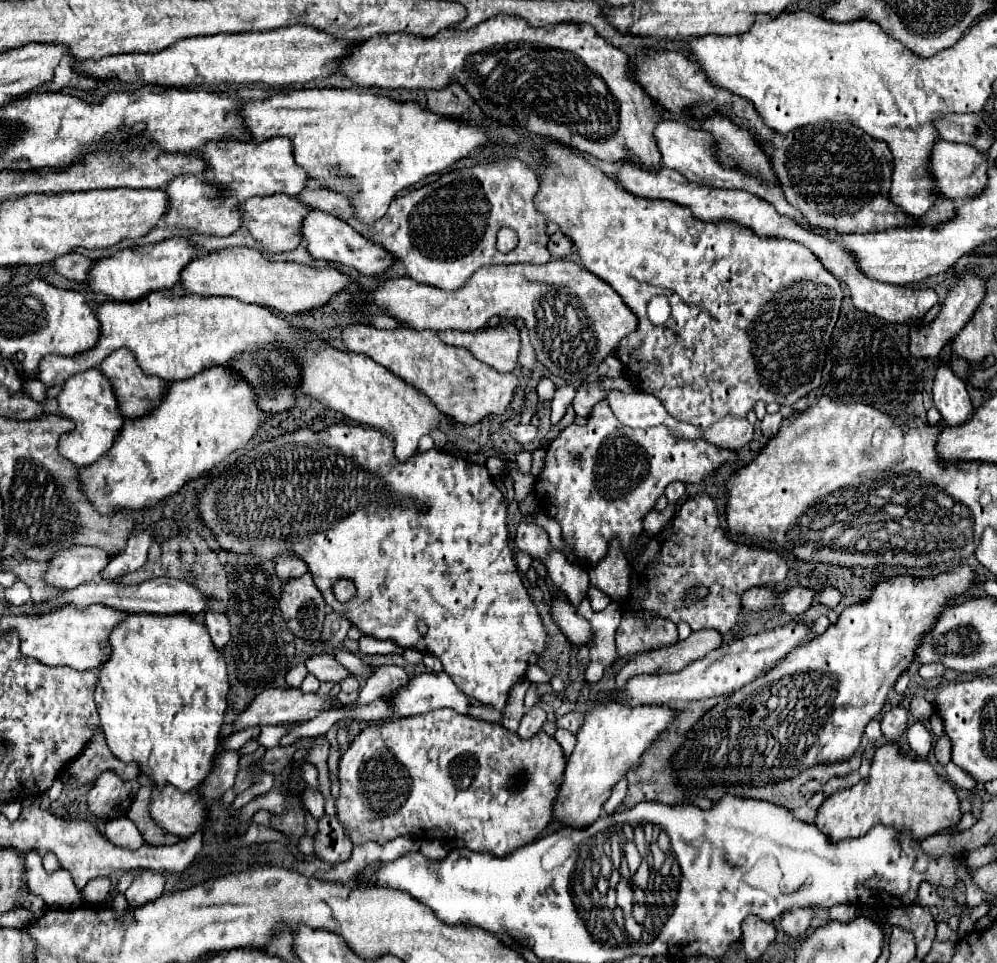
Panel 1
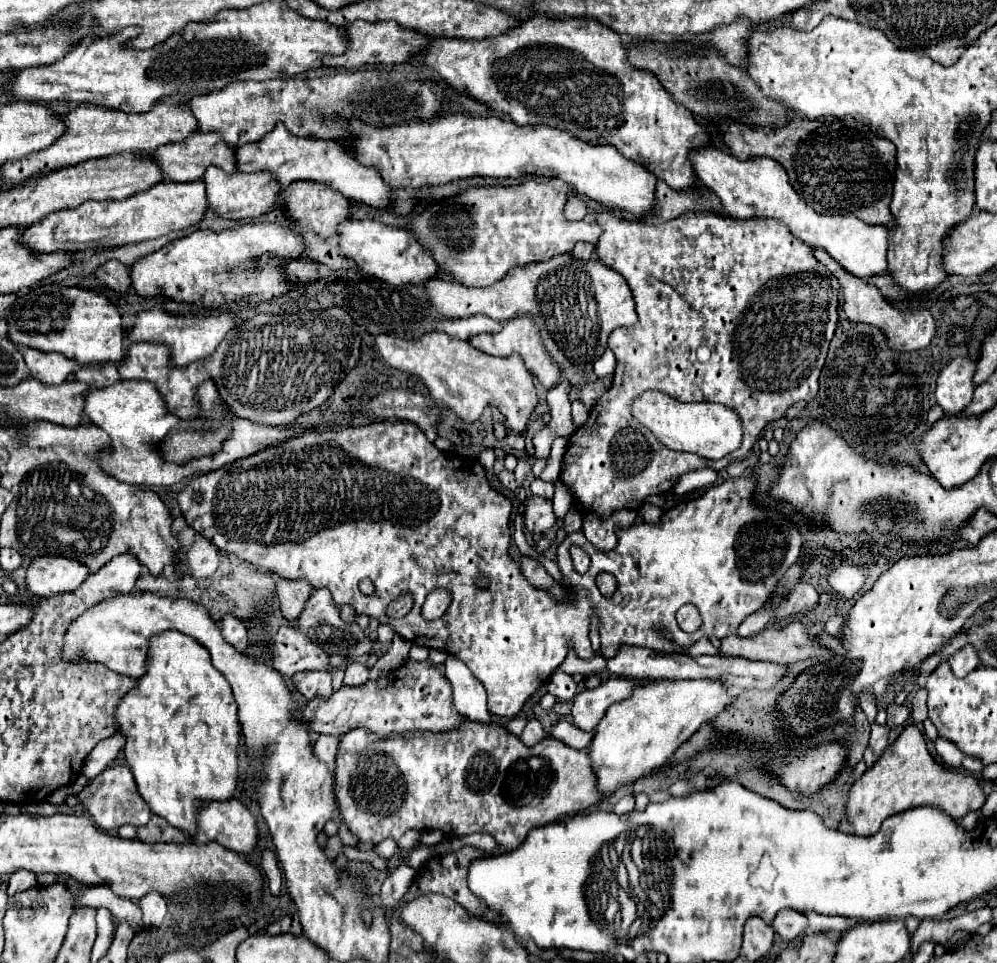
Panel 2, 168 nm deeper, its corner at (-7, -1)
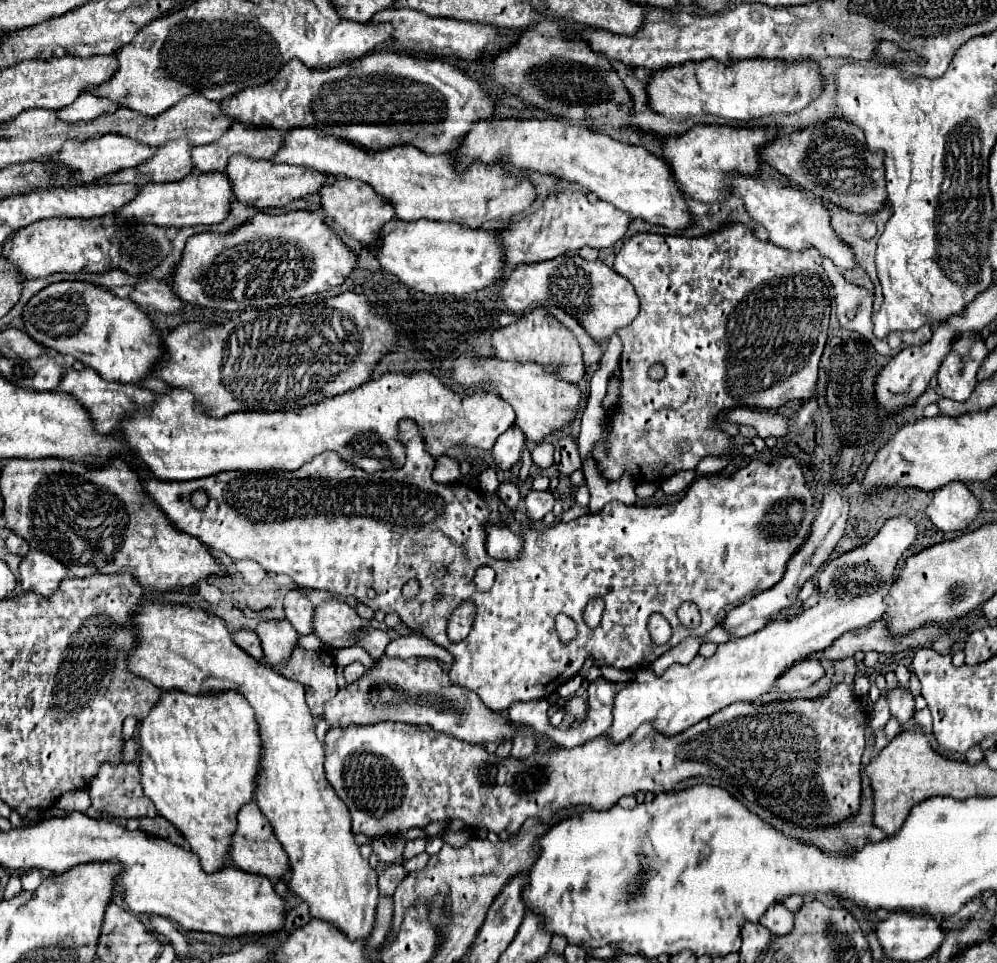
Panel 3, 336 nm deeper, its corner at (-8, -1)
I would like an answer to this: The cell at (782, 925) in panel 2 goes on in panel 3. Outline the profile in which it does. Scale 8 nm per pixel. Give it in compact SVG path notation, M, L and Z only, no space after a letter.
M772 906L760 918L760 924L766 926L774 936L786 936L794 930L794 914L786 906Z

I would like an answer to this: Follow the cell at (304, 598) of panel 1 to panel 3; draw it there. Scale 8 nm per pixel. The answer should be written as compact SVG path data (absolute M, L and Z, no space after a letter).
M324 600L314 608L314 634L322 640L328 648L350 648L350 646L362 646L370 652L370 656L380 658L386 650L386 644L390 642L388 634L380 628L374 628L370 620L364 620L356 614L354 608L350 608L346 602L340 600Z

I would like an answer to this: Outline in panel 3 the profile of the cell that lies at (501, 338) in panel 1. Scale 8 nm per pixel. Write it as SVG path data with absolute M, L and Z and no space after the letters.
M534 308L528 314L522 314L514 324L500 328L492 334L492 350L502 360L518 360L518 362L536 362L546 366L548 370L554 370L564 378L566 382L578 384L584 376L584 362L582 352L578 346L578 340L574 338L568 328L564 328L558 320L548 316L544 308Z

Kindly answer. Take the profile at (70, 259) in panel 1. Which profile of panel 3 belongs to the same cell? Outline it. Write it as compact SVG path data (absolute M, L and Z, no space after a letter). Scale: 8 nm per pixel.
M140 280L132 286L128 294L132 302L142 308L158 310L158 312L174 312L182 308L182 300L176 298L170 288L162 280Z

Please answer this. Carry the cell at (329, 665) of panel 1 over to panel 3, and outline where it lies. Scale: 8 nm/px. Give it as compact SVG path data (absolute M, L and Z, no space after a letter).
M268 620L256 626L256 634L260 636L264 660L272 666L286 664L298 646L298 632L290 626L288 620Z

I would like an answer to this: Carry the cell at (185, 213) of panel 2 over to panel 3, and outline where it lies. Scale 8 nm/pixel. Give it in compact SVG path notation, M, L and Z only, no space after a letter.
M192 172L184 180L162 184L162 186L142 186L142 190L124 204L118 212L114 212L116 222L144 222L154 224L162 228L186 228L196 224L220 224L228 212L230 212L230 200L232 190L226 174L222 172L210 172L210 174L198 174Z

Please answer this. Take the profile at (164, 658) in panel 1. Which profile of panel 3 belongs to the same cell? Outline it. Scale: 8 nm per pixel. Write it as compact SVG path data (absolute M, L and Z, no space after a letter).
M162 690L160 700L140 722L136 742L140 746L138 766L142 772L142 790L154 802L158 814L182 832L190 850L200 858L204 870L218 870L218 866L228 864L228 848L230 836L236 828L236 814L254 796L254 778L260 756L258 724L254 722L254 712L246 698L236 690L200 696L192 696L182 690Z

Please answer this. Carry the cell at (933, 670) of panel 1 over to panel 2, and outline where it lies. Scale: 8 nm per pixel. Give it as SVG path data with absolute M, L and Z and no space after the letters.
M967 644L965 648L961 648L961 650L957 650L955 654L949 656L949 664L951 664L953 674L967 676L969 672L973 672L981 664L977 648L973 644Z

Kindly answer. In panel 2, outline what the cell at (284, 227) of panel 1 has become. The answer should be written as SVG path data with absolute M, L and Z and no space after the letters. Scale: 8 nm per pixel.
M293 182L289 188L283 190L281 200L285 204L285 214L291 218L293 228L297 228L299 232L305 230L313 230L317 232L321 238L331 238L337 236L339 224L345 222L347 218L351 218L351 202L337 190L321 184L321 182Z

